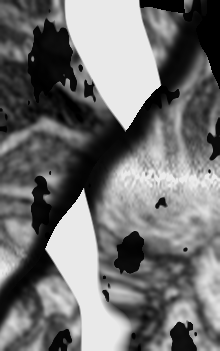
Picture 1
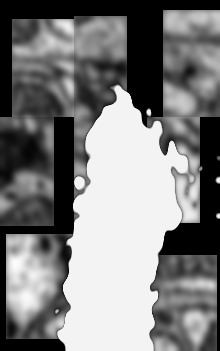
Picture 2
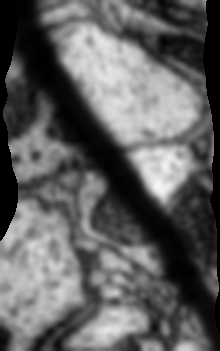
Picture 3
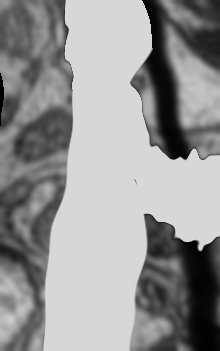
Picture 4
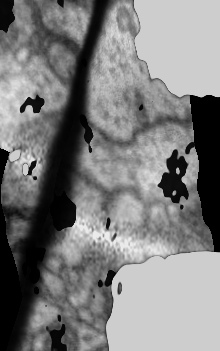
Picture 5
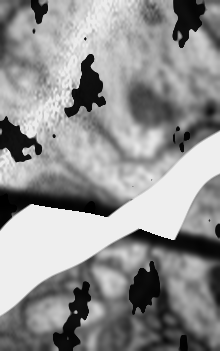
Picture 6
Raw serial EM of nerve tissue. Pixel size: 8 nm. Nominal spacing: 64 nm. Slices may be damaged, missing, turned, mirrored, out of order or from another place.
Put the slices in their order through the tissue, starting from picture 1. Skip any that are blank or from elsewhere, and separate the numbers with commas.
1, 2, 3, 4, 5, 6

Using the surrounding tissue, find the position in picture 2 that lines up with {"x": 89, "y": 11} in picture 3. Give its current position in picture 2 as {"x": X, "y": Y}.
{"x": 173, "y": 122}

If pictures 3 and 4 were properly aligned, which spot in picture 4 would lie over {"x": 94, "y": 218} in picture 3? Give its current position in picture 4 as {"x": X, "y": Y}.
{"x": 41, "y": 229}

